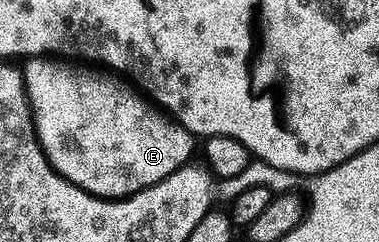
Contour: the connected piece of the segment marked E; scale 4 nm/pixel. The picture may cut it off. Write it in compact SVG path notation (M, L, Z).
M33 57L23 68L36 137L45 148L50 165L67 182L100 199L128 199L130 195L159 185L159 181L167 181L167 177L194 162L195 137L183 124L116 74L104 75L101 72L104 70L88 71L85 67L72 67L69 63L72 62L57 57Z

